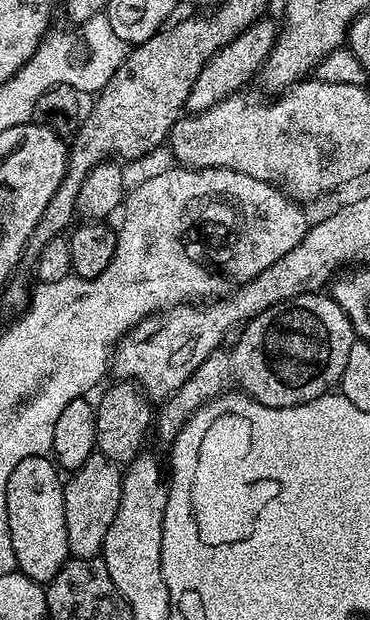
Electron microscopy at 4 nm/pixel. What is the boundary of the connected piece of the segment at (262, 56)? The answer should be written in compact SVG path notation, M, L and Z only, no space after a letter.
M258 20L243 31L235 40L231 40L223 48L216 50L203 64L199 76L195 76L195 84L191 84L191 92L185 101L185 110L190 114L198 114L223 100L240 94L249 81L256 79L261 73L261 65L269 59L271 48L277 39L278 23Z

